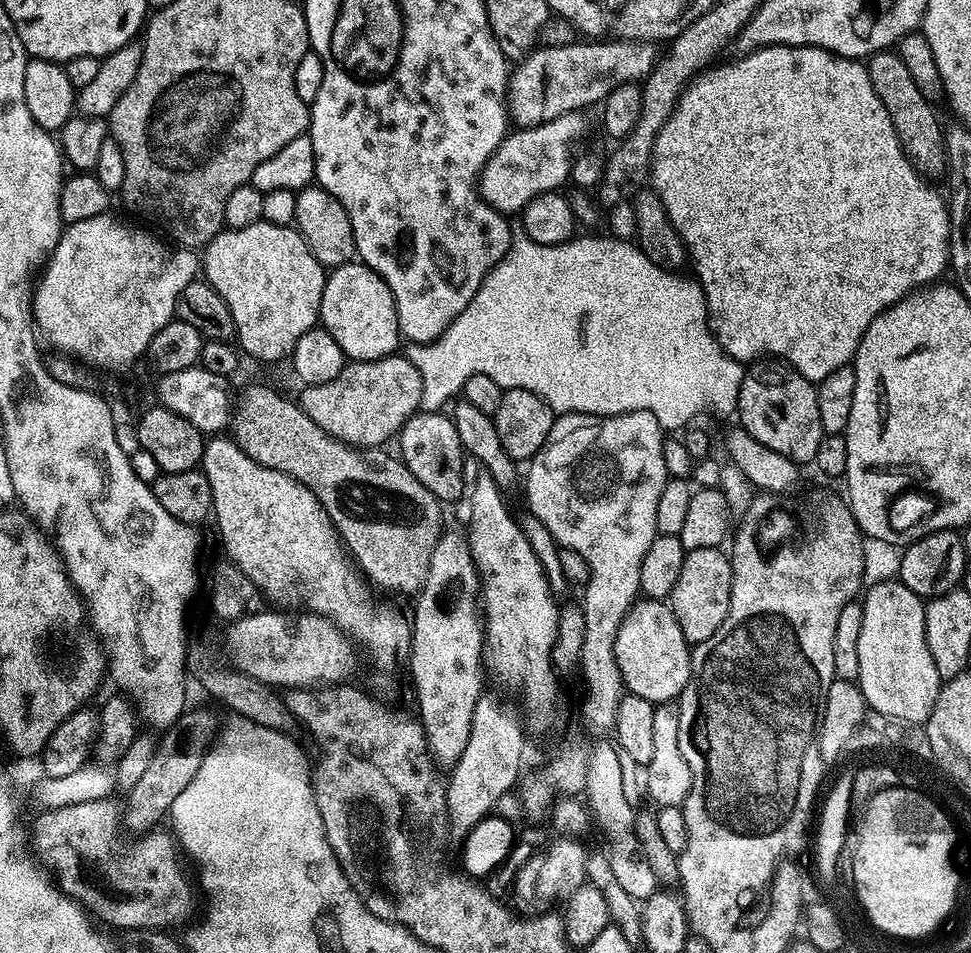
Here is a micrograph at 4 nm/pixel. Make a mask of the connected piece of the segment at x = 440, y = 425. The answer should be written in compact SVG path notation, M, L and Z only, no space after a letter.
M443 411L416 413L401 426L398 433L400 440L399 459L408 467L410 474L434 494L442 502L456 500L466 492L466 480L464 484L464 460L466 453L462 442L458 438L458 430L454 426L452 416Z

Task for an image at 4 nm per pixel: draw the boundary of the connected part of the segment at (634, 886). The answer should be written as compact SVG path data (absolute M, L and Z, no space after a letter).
M611 743L598 747L591 755L588 768L588 784L586 789L586 804L591 815L612 835L612 853L607 853L606 859L613 868L614 878L618 885L637 902L645 902L658 891L658 881L646 862L640 848L637 847L632 823L637 809L632 808L632 800L628 797L628 775L637 771L637 764L630 758L630 754L621 752Z

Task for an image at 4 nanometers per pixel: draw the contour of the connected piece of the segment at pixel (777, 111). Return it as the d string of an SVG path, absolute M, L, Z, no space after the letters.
M770 46L741 55L739 59L737 64L724 64L721 68L714 69L713 72L705 70L699 73L681 92L680 101L676 103L675 110L672 111L669 120L656 136L652 152L650 184L660 195L662 206L666 206L666 214L670 218L674 230L678 230L678 234L688 250L690 264L696 267L697 277L695 276L695 279L698 281L700 289L704 291L704 297L708 303L708 326L716 341L720 343L720 349L730 358L741 362L752 362L767 354L769 357L779 358L795 372L805 376L807 380L819 382L833 370L838 370L844 364L853 363L858 346L862 342L870 322L874 322L874 318L878 318L878 314L885 312L891 304L897 304L903 296L909 296L911 292L923 289L925 286L935 285L943 277L940 275L946 272L950 264L948 259L948 206L942 192L940 196L938 189L931 188L924 181L927 179L921 175L916 165L904 152L904 147L900 144L898 134L894 130L894 122L890 122L890 114L886 114L886 106L882 106L882 98L878 98L878 94L874 94L874 86L870 86L868 69L860 60L849 60L846 56L835 56L832 52L810 46Z

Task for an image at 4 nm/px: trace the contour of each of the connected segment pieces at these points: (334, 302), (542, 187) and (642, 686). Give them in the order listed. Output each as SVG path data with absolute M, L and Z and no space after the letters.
M362 262L343 264L327 273L319 323L352 362L391 356L402 344L394 294L387 282Z
M580 110L567 112L533 128L509 131L480 172L478 187L484 201L497 212L513 214L523 210L538 194L557 191L561 187L560 183L569 179L572 170L573 157L564 156L564 148L582 139L588 128L584 115Z
M644 598L632 605L618 632L614 652L625 689L638 694L638 698L646 698L654 705L675 701L692 673L692 653L688 640L682 634L671 607L662 600Z

